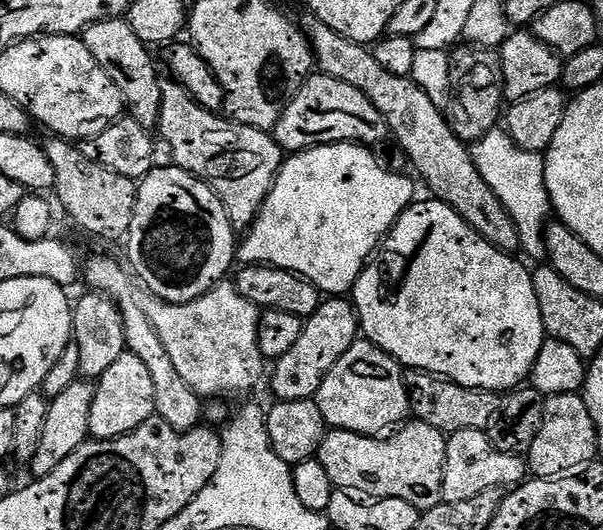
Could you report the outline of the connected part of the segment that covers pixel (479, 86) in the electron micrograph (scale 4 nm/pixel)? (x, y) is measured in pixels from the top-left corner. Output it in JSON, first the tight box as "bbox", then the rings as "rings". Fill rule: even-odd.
{"bbox":[448,43,506,143],"rings":[[[469,43],[450,53],[450,80],[448,82],[448,120],[460,140],[473,143],[499,128],[504,113],[506,84],[502,70],[501,52],[480,49]],[[463,48],[463,49],[462,49]]]}

